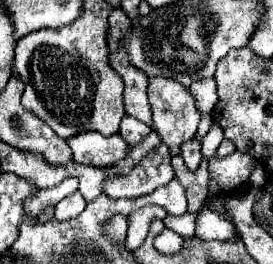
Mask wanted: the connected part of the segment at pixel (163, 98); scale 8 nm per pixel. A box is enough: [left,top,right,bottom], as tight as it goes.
[148,78,200,156]

